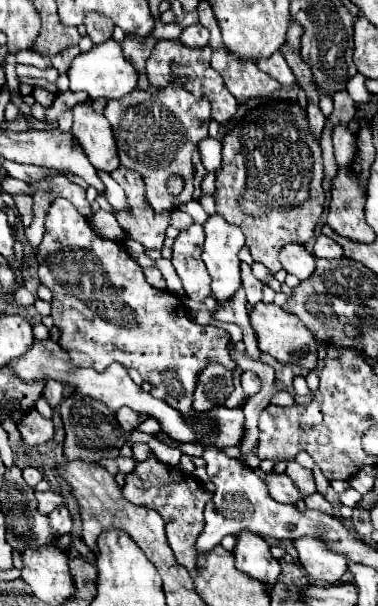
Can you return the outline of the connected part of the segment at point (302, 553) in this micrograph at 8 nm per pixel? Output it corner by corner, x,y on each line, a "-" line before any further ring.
297,539
295,549
303,569
317,583
337,585
347,571
347,561
341,555
331,555
331,551
325,551
323,543
315,539

